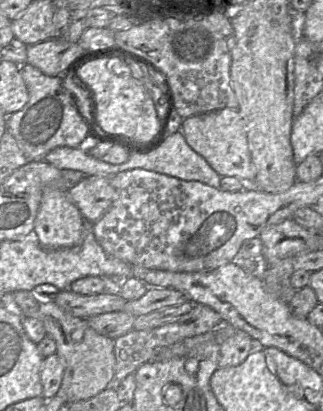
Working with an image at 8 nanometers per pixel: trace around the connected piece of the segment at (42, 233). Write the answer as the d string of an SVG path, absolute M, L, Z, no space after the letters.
M45 188L32 237L44 248L75 247L85 234L85 220L67 191Z

